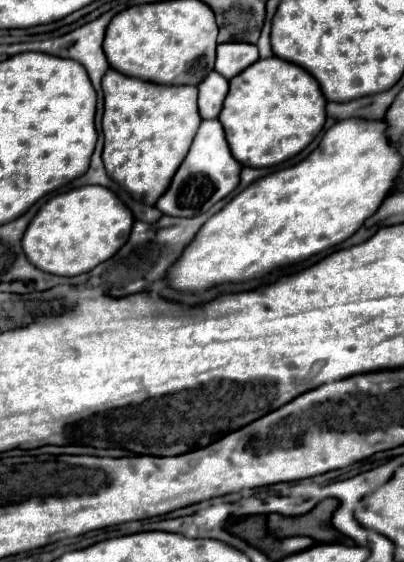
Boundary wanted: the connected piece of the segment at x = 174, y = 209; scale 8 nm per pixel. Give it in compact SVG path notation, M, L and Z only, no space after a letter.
M204 119L194 135L188 155L184 157L180 169L174 173L170 187L156 201L156 207L164 215L172 217L196 217L206 213L214 203L232 193L240 181L240 163L232 159L230 147L224 139L224 131L218 119Z

